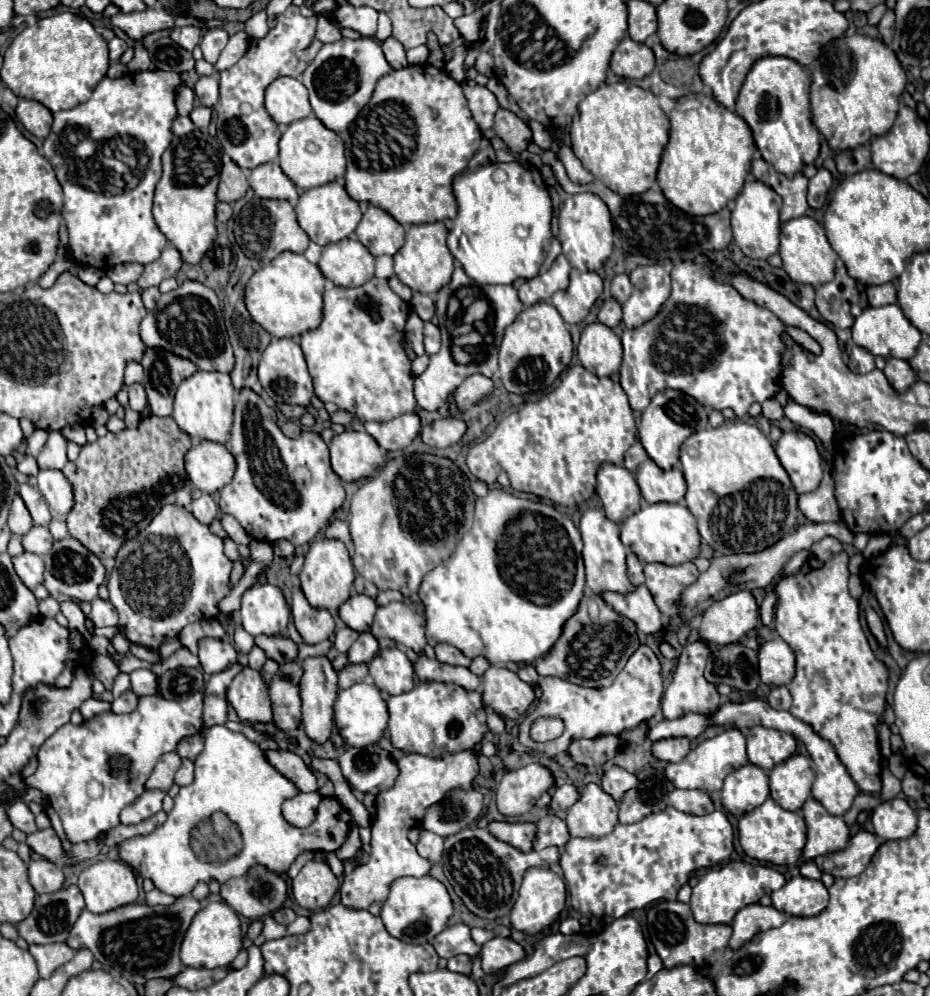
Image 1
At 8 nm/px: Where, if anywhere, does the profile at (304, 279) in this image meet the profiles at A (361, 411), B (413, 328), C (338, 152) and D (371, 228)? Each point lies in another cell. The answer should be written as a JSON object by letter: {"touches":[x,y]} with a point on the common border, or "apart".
{"A":{"touches":[321,316]},"B":"apart","C":"apart","D":"apart"}

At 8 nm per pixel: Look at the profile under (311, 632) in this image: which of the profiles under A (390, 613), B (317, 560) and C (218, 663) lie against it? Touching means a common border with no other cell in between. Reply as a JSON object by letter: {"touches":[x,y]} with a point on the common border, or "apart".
{"A":"apart","B":{"touches":[310,603]},"C":"apart"}

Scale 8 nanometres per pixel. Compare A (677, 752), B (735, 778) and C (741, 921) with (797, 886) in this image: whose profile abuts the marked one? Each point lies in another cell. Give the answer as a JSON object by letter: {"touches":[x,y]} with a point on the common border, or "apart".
{"A":"apart","B":"apart","C":{"touches":[779,910]}}

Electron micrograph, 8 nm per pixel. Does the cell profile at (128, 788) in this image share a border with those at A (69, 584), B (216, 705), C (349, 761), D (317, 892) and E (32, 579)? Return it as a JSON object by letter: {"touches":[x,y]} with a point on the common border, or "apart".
{"A":"apart","B":{"touches":[202,711]},"C":"apart","D":"apart","E":"apart"}

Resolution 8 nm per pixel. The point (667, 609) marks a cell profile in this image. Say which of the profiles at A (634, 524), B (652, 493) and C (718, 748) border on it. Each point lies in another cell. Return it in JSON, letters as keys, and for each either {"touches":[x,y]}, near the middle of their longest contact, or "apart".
{"A":{"touches":[667,564]},"B":"apart","C":"apart"}

